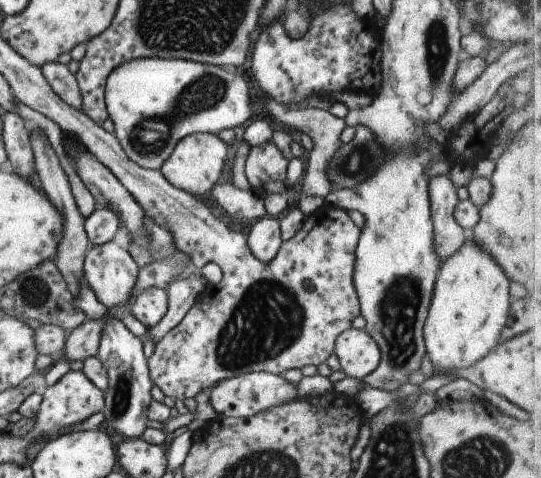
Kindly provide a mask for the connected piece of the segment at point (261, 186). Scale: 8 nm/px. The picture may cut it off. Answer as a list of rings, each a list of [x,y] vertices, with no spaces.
[[[269,139],[265,145],[255,145],[249,150],[247,159],[245,159],[245,175],[250,184],[250,189],[255,195],[271,195],[271,193],[277,193],[277,195],[287,194],[292,188],[291,181],[287,177],[288,161],[285,159],[281,151],[279,151],[277,145],[273,139]]]

